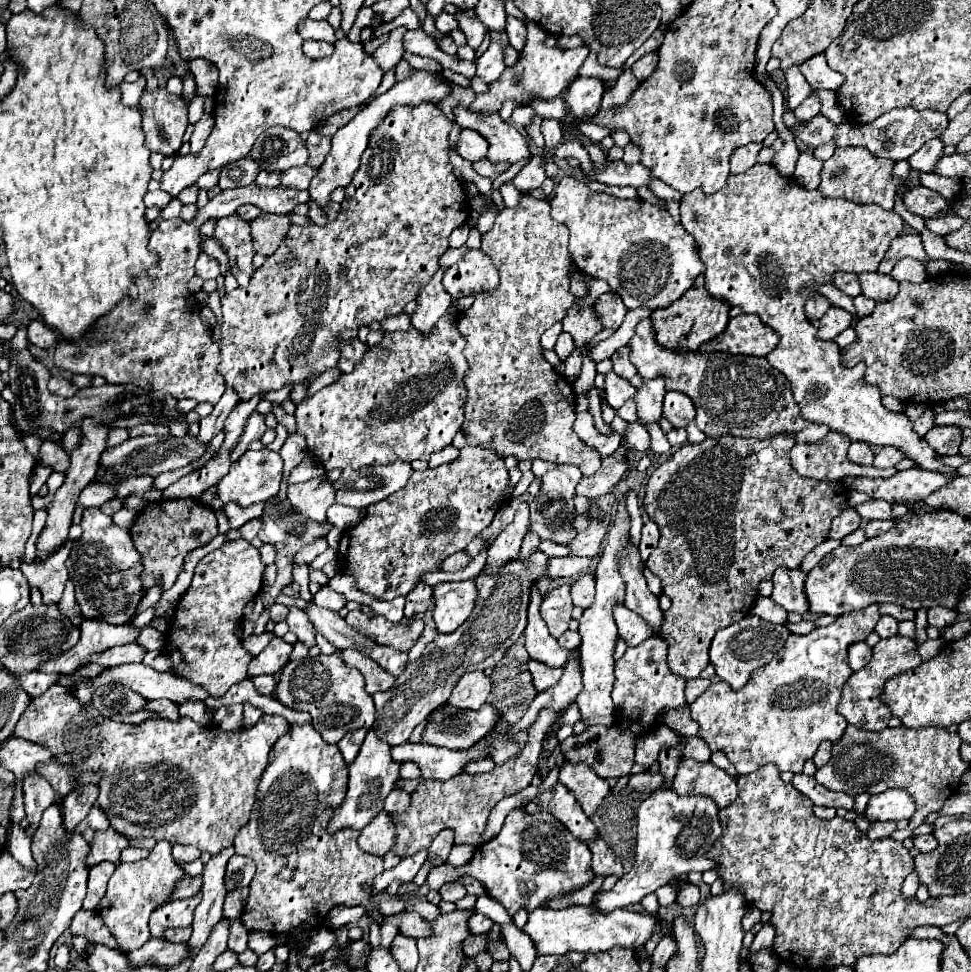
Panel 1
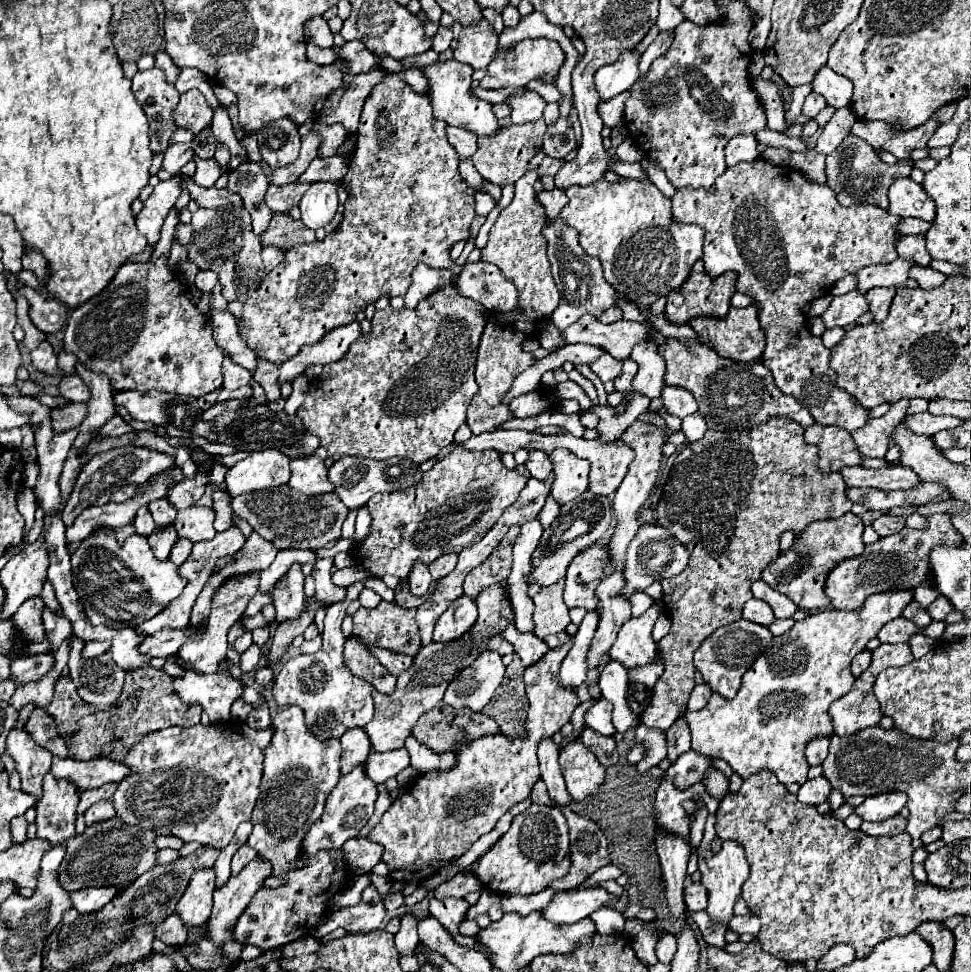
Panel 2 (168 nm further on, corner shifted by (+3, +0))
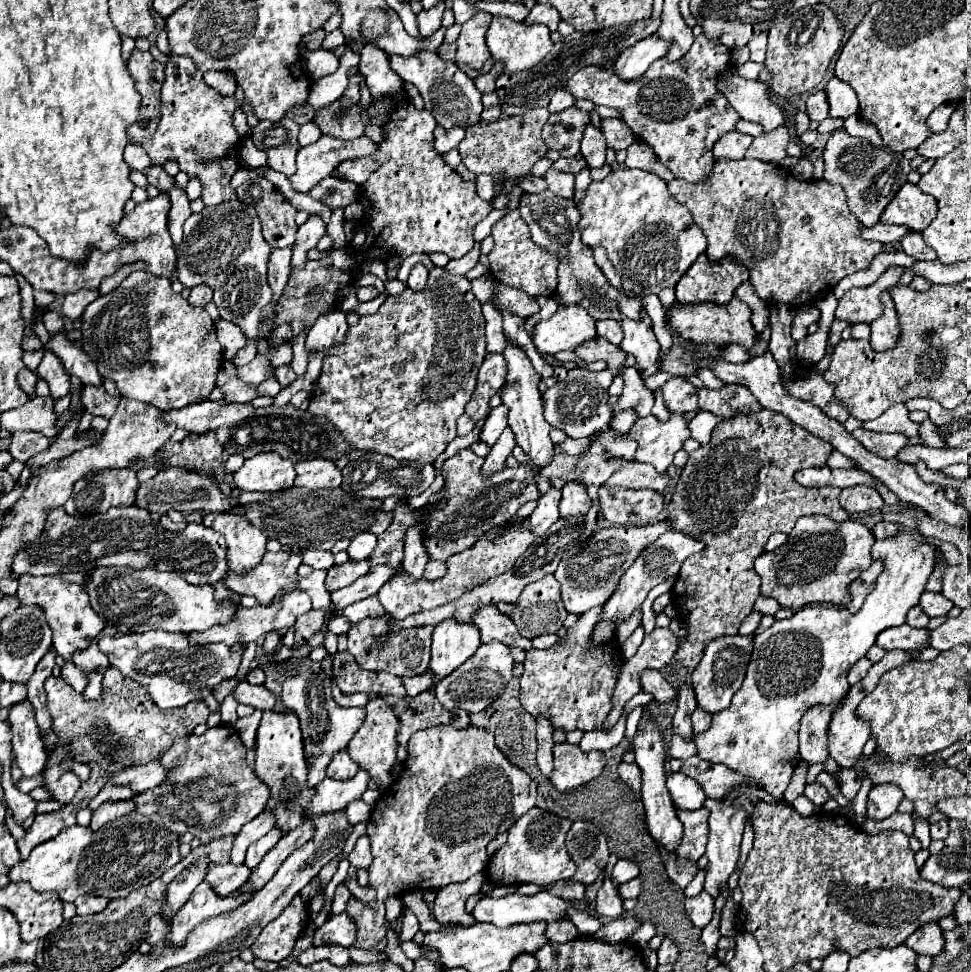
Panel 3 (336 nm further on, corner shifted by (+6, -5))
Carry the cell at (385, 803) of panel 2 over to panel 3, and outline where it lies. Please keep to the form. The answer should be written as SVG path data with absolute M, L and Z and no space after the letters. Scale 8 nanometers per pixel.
M366 834L359 837L354 850L348 854L348 862L356 868L368 868L370 862L370 840Z

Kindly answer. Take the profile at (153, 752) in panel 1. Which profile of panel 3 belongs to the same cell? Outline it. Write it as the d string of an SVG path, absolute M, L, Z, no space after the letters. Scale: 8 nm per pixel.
M220 724L216 728L208 728L202 736L190 734L184 738L176 738L176 742L168 750L168 754L160 756L160 762L164 762L168 766L168 770L172 770L172 774L168 774L168 782L164 782L164 786L156 786L156 790L146 790L146 792L138 794L138 798L132 800L136 804L136 812L142 812L152 822L156 822L176 834L190 832L196 838L200 838L202 844L208 844L214 838L238 834L242 830L242 826L248 824L250 820L254 820L266 808L266 804L270 800L268 786L248 768L246 748L244 748L236 728L232 728L232 726Z

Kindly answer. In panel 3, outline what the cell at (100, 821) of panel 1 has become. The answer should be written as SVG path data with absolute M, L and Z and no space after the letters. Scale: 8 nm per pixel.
M122 800L122 802L104 802L100 808L94 810L94 818L92 818L90 828L92 828L92 830L98 830L98 828L102 828L106 822L112 822L112 820L116 820L116 818L120 818L120 816L130 814L134 808L136 808L136 806L134 806L132 800L128 800L128 802L124 802L124 800Z

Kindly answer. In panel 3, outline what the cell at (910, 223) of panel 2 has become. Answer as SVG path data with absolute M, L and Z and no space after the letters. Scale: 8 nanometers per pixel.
M876 224L876 226L870 226L870 228L862 228L860 230L860 236L864 240L874 240L874 242L882 242L882 244L888 244L888 242L898 242L902 240L904 234L908 234L910 230L906 226L888 226L888 224Z

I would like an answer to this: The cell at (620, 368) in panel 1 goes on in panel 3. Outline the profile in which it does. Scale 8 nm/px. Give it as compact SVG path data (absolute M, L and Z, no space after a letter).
M624 368L624 392L618 400L618 404L614 406L614 414L616 410L622 408L634 408L638 416L648 416L652 406L654 406L654 394L644 386L640 374L636 368Z

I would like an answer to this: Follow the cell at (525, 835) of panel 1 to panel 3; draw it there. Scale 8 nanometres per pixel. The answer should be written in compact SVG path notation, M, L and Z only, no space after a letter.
M540 808L528 810L510 830L508 842L488 860L488 878L492 884L552 884L568 880L576 872L564 838L572 826L572 820L544 812Z

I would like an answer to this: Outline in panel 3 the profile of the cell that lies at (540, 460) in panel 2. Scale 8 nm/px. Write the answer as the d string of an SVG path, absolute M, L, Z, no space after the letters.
M506 340L506 348L504 348L502 356L506 360L506 384L504 384L504 392L502 392L502 404L506 404L510 408L508 426L510 426L510 430L516 436L516 444L532 458L534 464L538 464L538 468L542 468L542 466L552 462L554 444L552 444L552 440L548 436L552 426L542 416L538 374L532 368L532 362L526 356L526 352L516 342Z

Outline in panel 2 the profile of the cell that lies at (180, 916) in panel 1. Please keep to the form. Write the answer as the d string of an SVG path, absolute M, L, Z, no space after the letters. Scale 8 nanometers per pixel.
M203 869L191 875L189 887L175 909L185 927L201 927L207 923L213 905L213 887L215 873L211 873L211 869Z

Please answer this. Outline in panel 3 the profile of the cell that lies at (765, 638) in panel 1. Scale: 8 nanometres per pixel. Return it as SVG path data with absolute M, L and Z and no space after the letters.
M736 634L730 638L716 638L706 646L702 662L692 672L692 686L696 692L696 702L704 712L716 714L730 706L730 700L732 700L734 692L738 692L738 688L744 680L744 674L746 674L746 666L750 662L752 638L754 636Z

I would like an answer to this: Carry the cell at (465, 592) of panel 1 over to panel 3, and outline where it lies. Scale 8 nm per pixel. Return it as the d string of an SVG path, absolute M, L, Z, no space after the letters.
M442 622L432 634L432 660L430 672L442 680L466 662L480 646L480 634L472 624Z

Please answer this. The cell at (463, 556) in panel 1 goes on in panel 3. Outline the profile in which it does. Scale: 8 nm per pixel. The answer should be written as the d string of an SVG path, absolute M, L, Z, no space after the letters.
M430 560L426 564L426 570L424 570L424 578L426 580L436 580L440 576L446 574L446 564L444 562L436 562L436 560Z

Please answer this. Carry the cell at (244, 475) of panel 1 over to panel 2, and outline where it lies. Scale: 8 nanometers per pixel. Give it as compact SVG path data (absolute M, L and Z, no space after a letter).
M277 449L257 451L227 469L225 489L231 495L243 495L259 489L279 487L291 477L289 457Z

